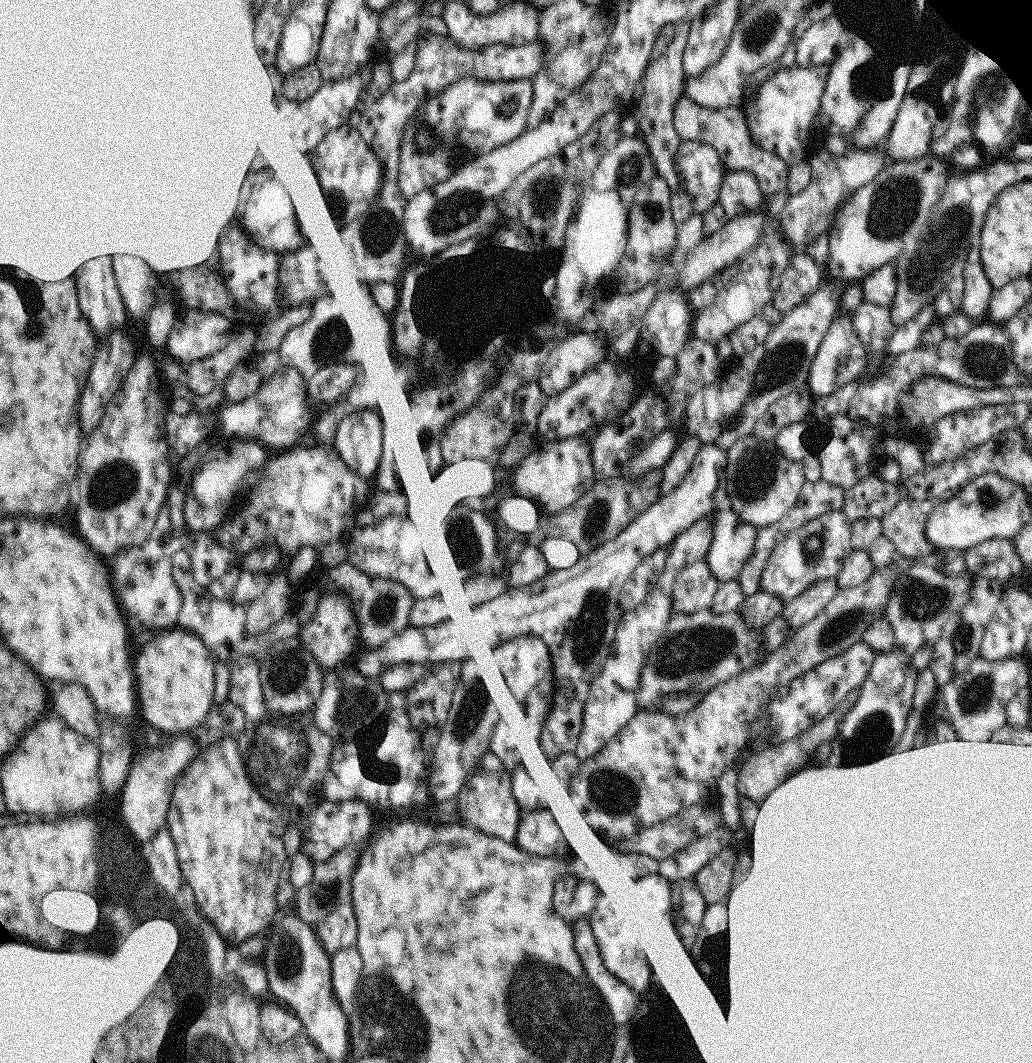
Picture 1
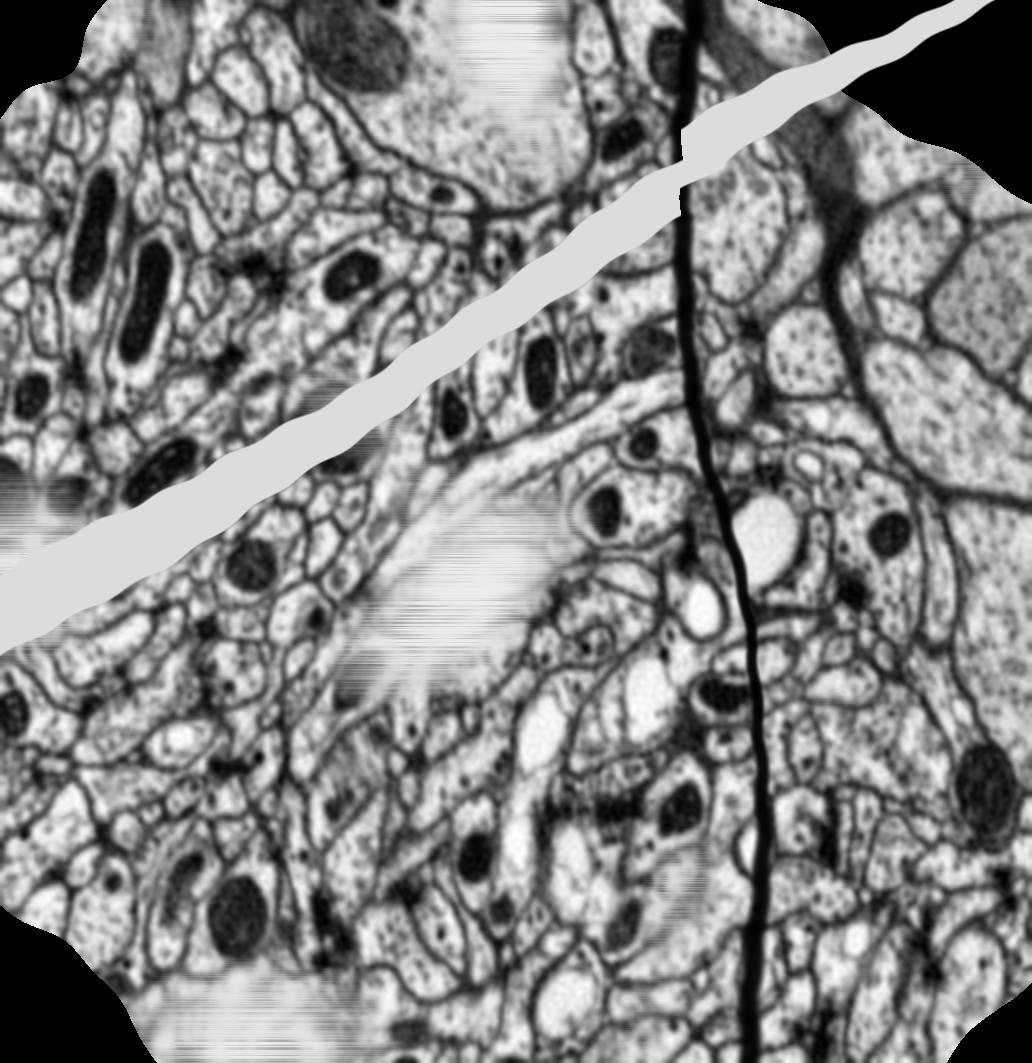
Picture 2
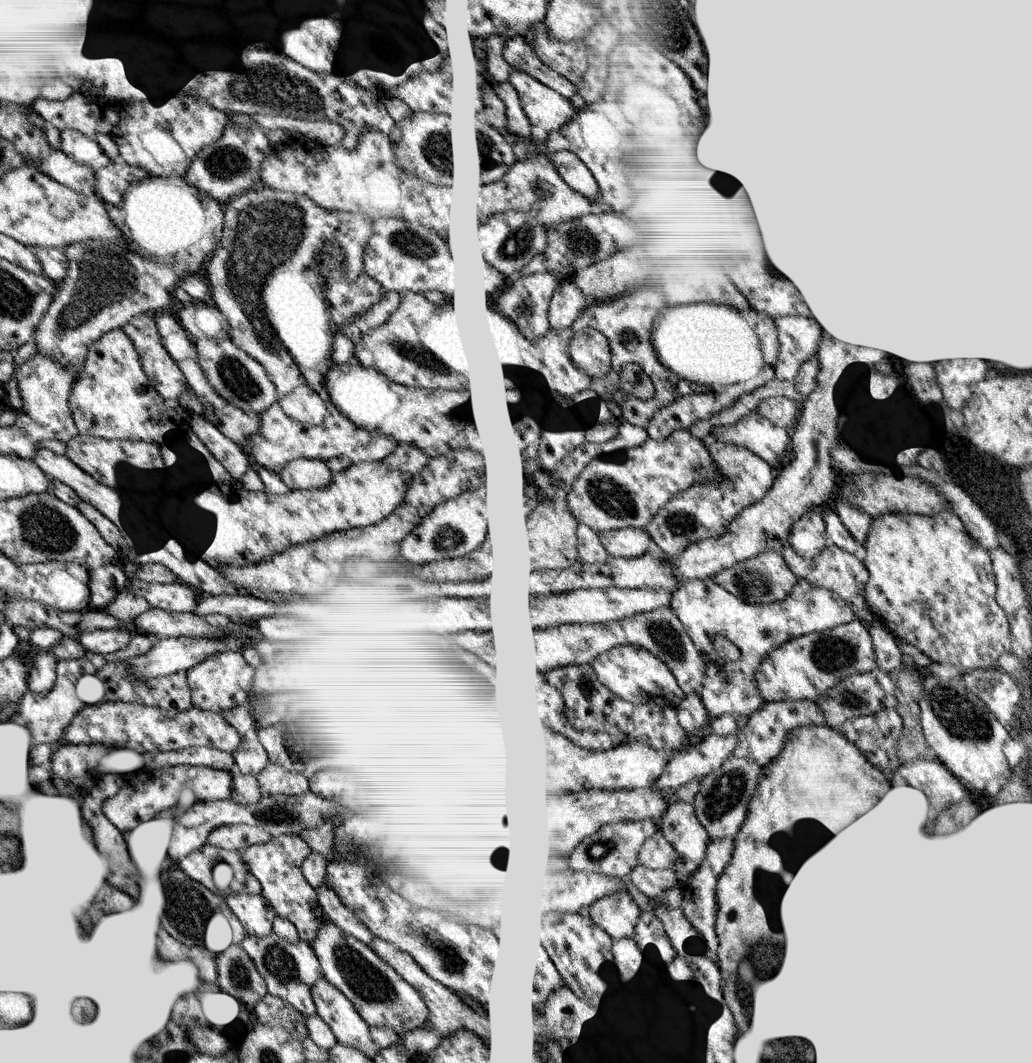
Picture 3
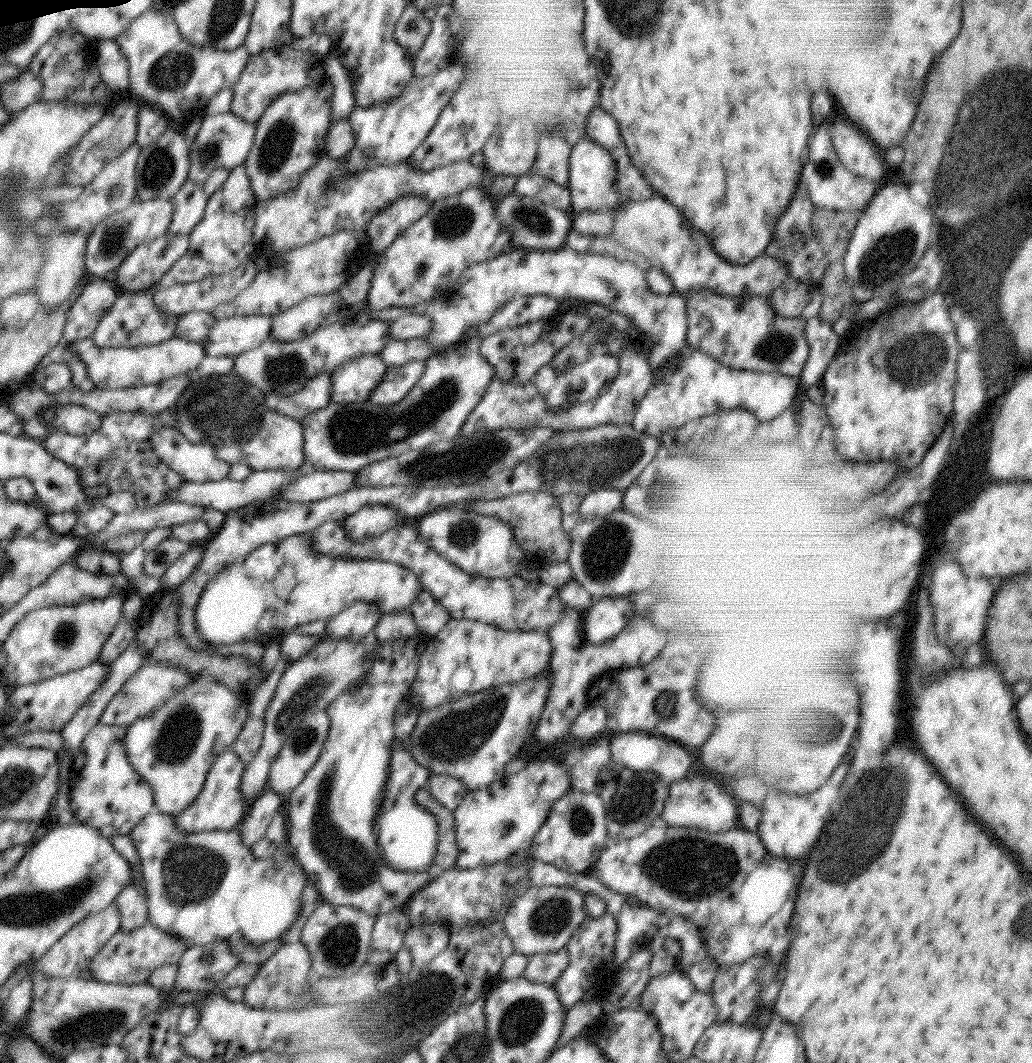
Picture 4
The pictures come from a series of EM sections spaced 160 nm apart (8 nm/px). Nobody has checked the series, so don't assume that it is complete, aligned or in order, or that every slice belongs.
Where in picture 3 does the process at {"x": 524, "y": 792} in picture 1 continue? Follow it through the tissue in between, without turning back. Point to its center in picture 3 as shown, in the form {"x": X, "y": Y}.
{"x": 691, "y": 762}

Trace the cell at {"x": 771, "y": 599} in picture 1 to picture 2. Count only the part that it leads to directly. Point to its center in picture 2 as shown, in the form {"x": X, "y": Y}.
{"x": 296, "y": 491}

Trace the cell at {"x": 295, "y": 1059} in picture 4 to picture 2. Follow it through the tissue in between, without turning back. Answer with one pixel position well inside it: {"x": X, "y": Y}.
{"x": 733, "y": 1059}

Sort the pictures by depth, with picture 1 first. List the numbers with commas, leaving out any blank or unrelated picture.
1, 2, 3, 4

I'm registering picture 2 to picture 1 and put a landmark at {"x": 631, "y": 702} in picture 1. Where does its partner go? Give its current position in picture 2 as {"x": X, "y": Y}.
{"x": 373, "y": 361}

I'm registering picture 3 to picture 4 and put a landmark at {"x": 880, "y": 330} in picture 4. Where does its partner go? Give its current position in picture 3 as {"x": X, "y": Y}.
{"x": 933, "y": 641}

